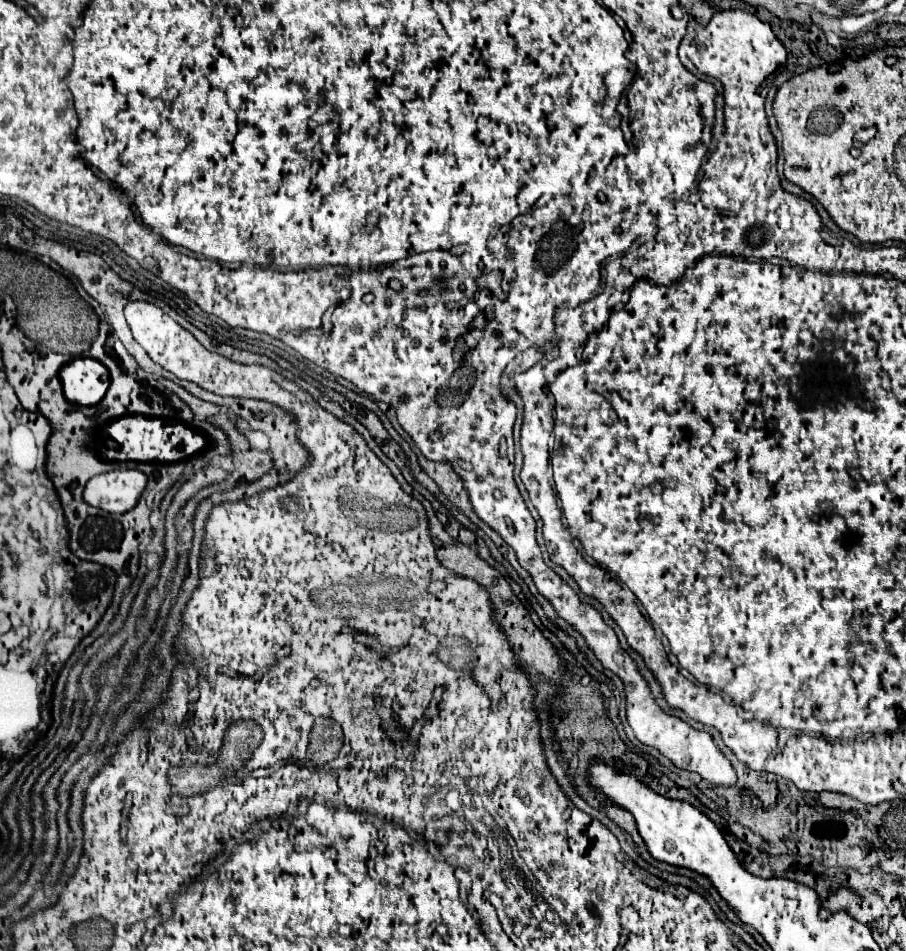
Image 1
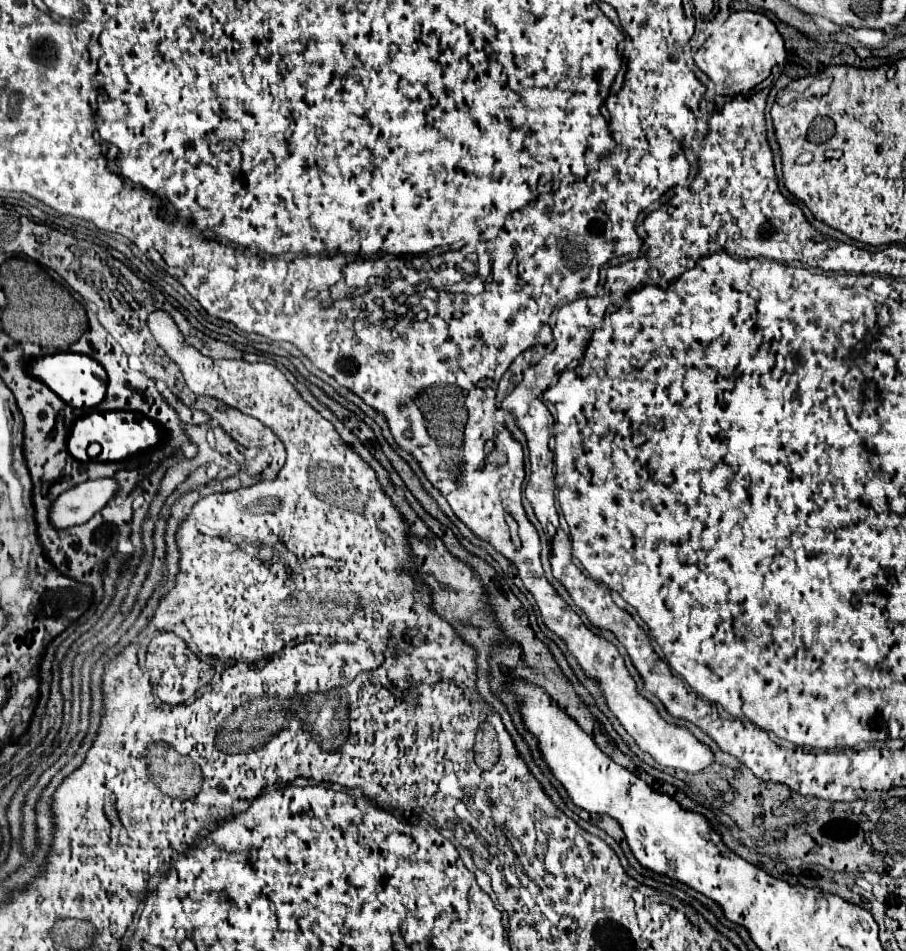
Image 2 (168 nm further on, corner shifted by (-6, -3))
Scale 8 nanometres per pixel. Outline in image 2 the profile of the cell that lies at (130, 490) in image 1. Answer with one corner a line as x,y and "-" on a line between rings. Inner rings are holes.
95,479
85,481
79,487
73,487
57,499
51,507
51,523
55,527
69,527
69,525
81,525
89,517
93,517
97,511
101,511
113,497
119,493
119,481
117,479

